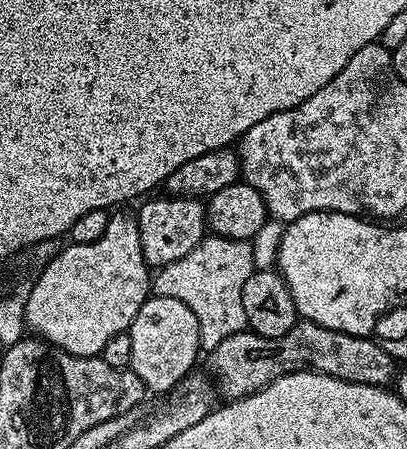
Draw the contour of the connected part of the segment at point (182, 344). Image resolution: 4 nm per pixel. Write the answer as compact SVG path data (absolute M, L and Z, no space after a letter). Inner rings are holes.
M150 296L138 308L132 325L126 333L130 336L131 370L142 380L145 391L167 395L179 387L180 381L193 373L196 357L202 354L198 336L198 319L182 300Z

